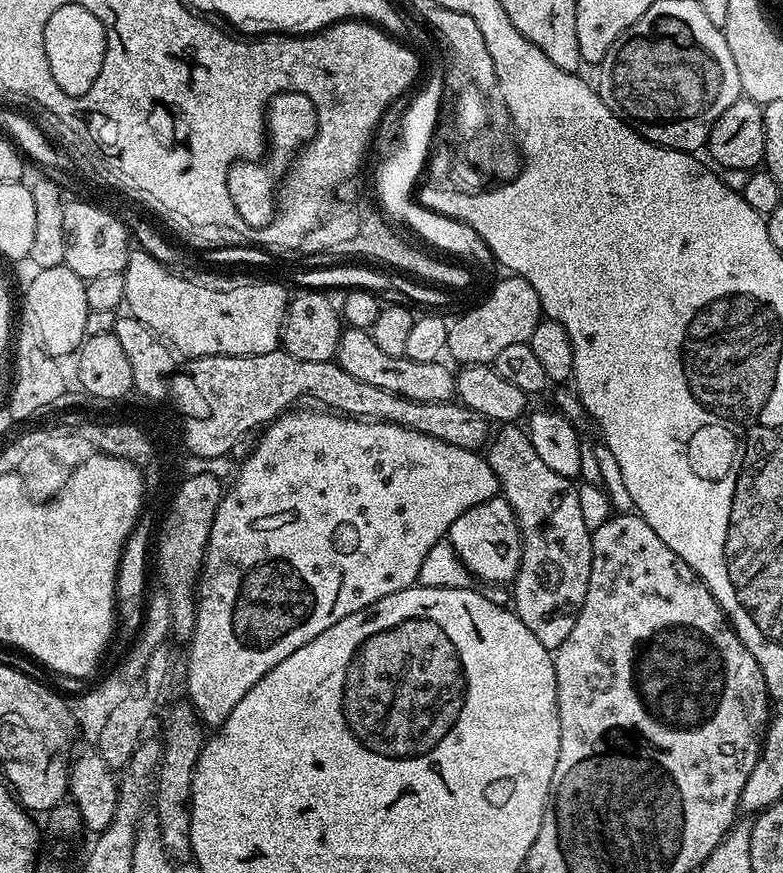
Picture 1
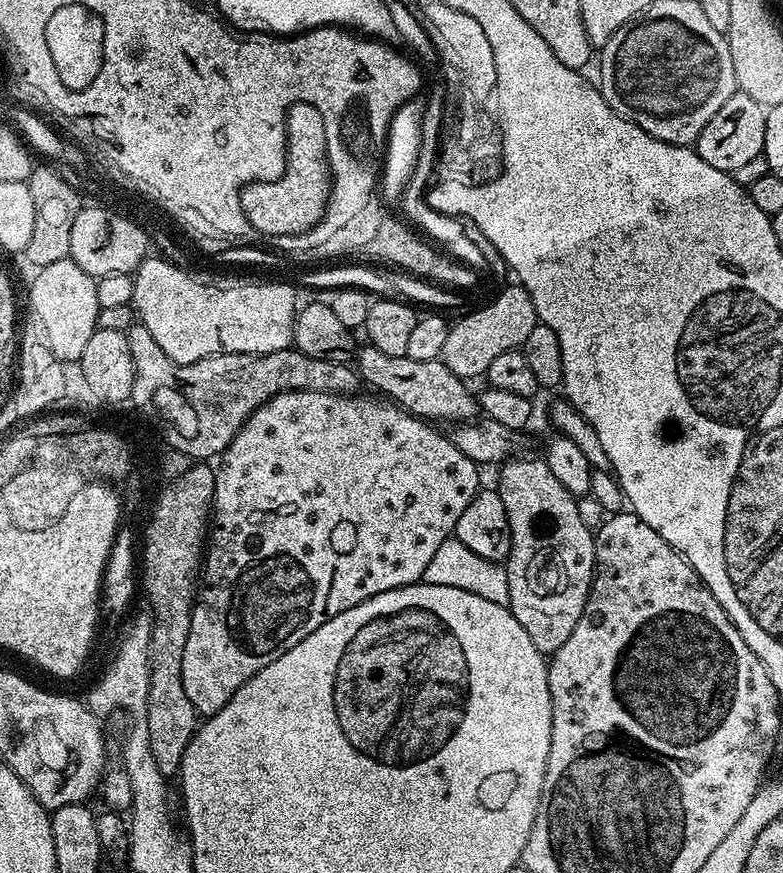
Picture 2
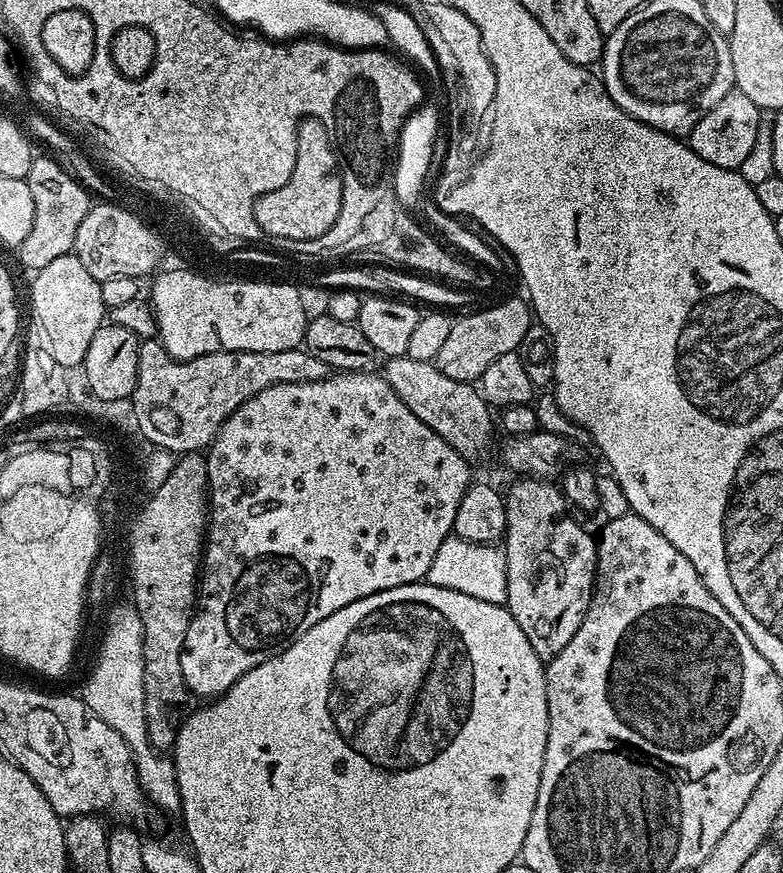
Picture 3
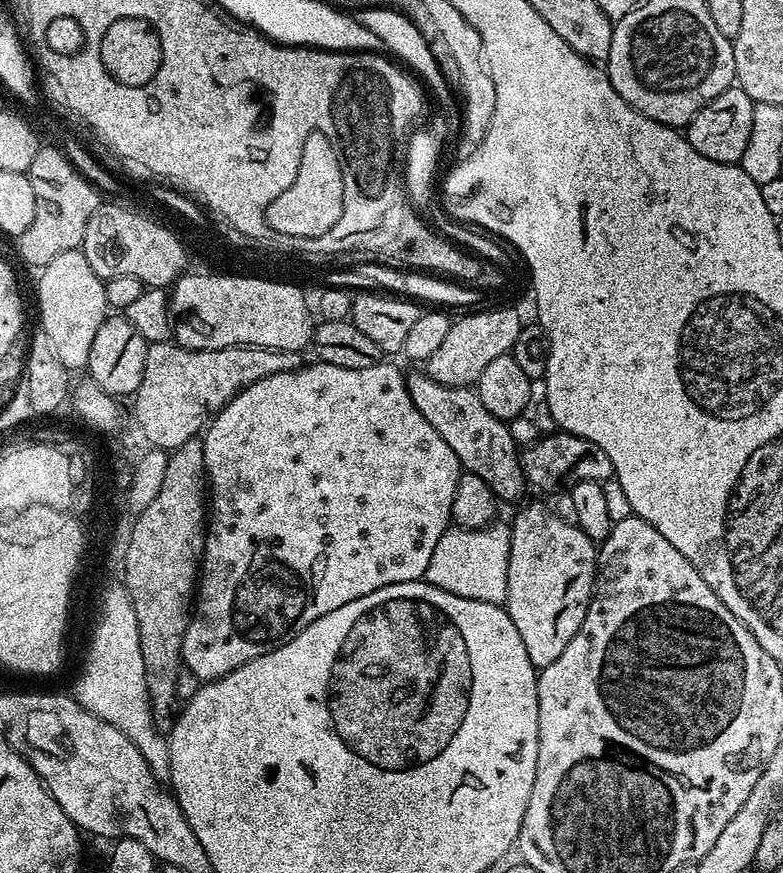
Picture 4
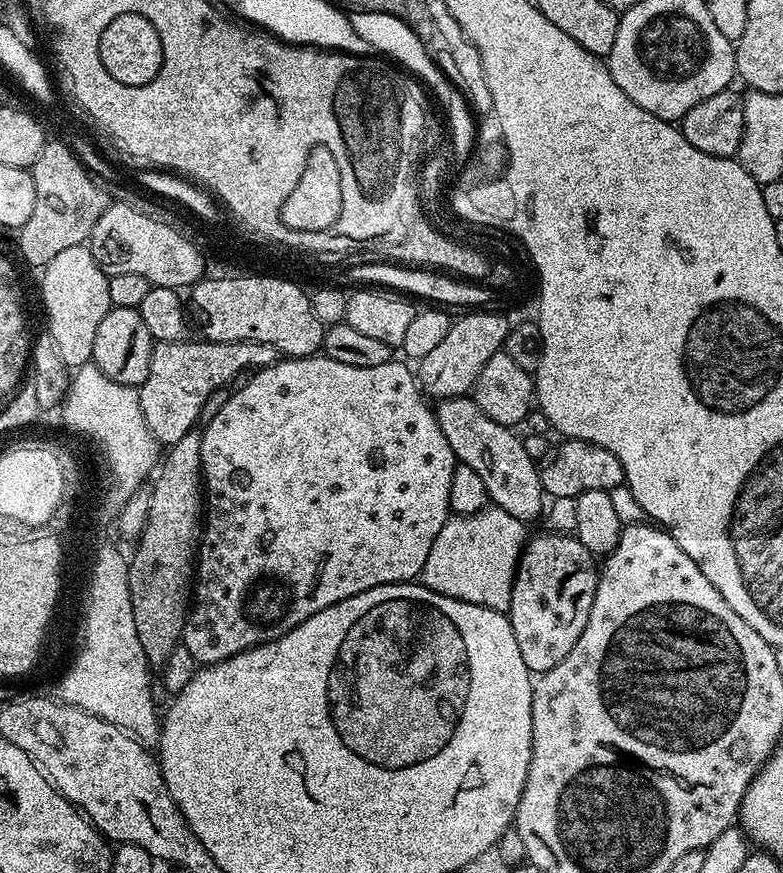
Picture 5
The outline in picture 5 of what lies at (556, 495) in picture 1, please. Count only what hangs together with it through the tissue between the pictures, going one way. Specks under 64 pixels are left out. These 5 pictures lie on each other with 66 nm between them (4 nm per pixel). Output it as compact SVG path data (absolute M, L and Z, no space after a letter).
M548 532L545 536L536 536L533 540L531 537L527 541L512 583L512 601L506 619L512 624L514 638L518 638L518 650L522 653L522 662L526 662L529 672L543 674L554 670L554 666L558 666L558 662L562 662L570 650L574 650L574 642L578 642L590 618L590 606L594 606L597 579L597 561L575 535L559 536L556 532Z

